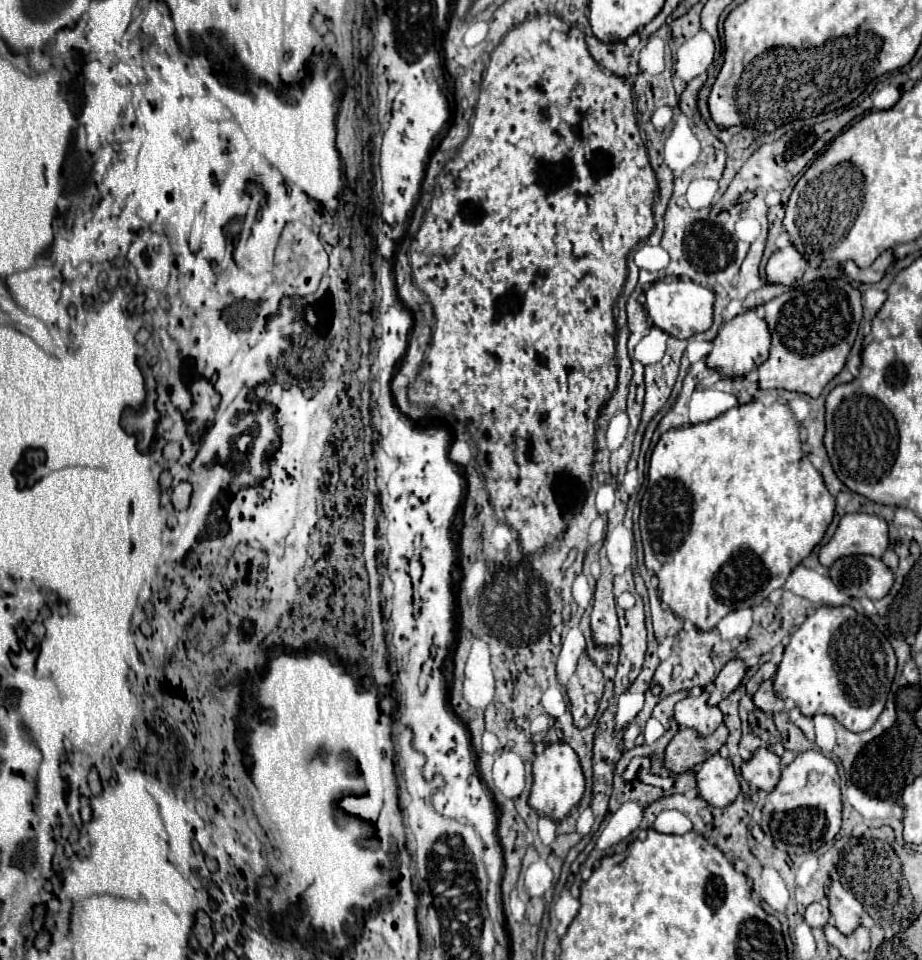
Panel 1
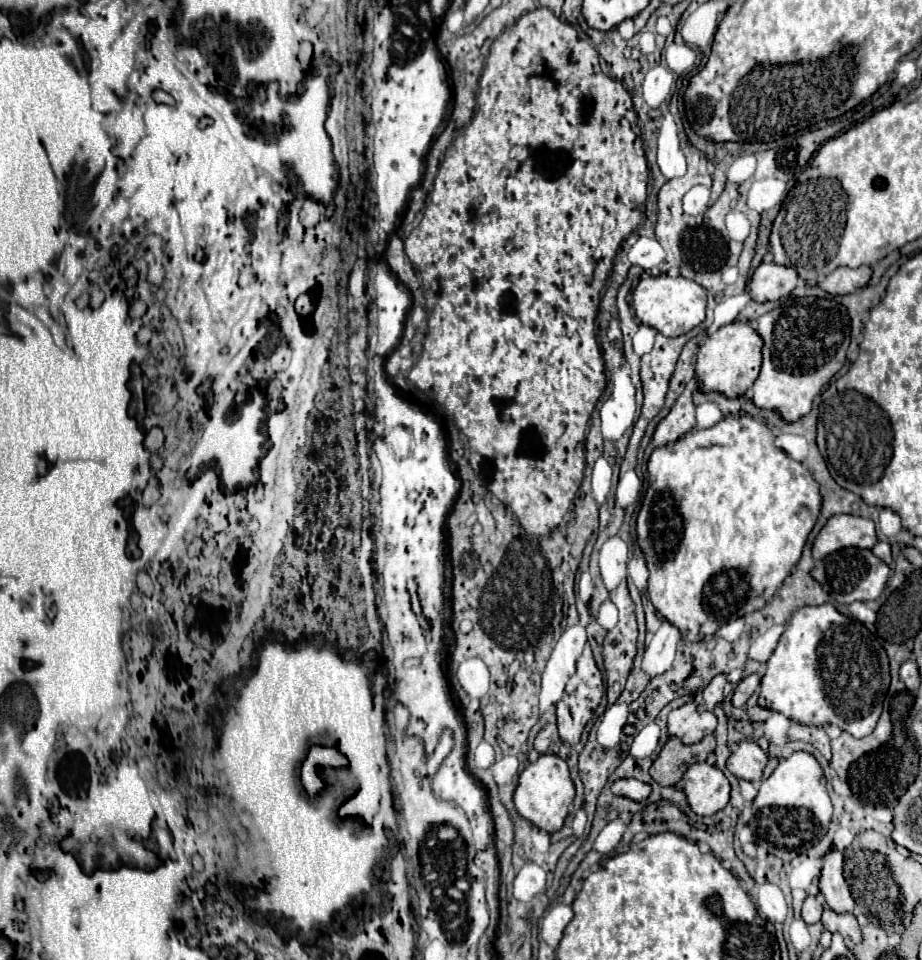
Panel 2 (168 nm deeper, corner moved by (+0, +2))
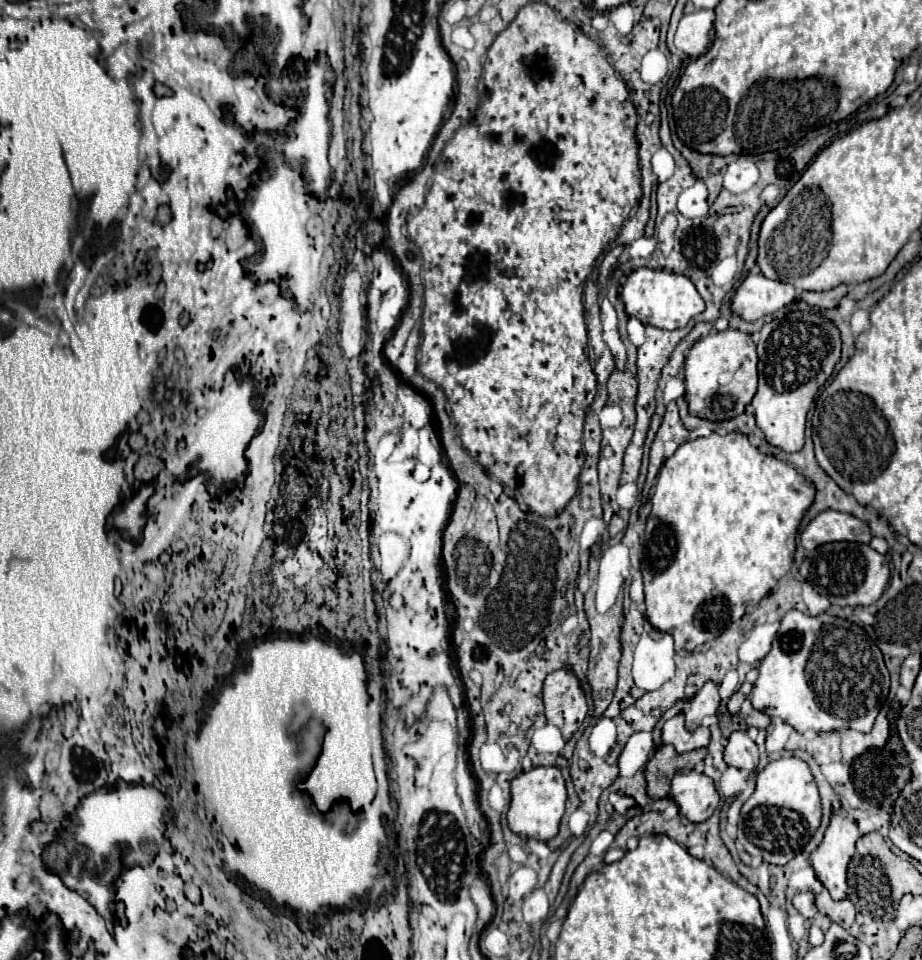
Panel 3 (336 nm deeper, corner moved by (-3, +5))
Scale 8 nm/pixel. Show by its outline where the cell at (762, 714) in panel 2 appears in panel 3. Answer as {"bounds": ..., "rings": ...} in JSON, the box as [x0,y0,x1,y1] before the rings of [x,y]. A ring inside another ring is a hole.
{"bounds":[739,699,771,729],"rings":[[[745,699],[745,701],[743,701],[739,715],[743,715],[743,717],[745,717],[745,721],[749,723],[749,727],[765,729],[765,727],[769,727],[769,723],[771,723],[771,719],[767,717],[767,713],[757,711],[757,709],[751,705],[751,701],[749,701],[749,699]]]}

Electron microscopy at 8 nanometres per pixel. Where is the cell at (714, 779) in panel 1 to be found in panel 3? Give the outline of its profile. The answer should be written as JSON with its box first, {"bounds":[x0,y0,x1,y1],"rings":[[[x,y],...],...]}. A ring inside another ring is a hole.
{"bounds":[669,771,719,823],"rings":[[[697,771],[677,773],[671,781],[669,795],[677,801],[681,815],[685,815],[691,823],[701,823],[709,819],[719,805],[715,781]]]}

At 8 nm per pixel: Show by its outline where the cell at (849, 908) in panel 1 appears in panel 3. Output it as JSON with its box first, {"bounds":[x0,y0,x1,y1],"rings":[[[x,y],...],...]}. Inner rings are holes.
{"bounds":[811,811,859,901],"rings":[[[833,811],[823,843],[811,853],[817,879],[837,901],[847,897],[847,863],[855,853],[855,841],[859,837],[857,825],[845,821],[841,811]]]}

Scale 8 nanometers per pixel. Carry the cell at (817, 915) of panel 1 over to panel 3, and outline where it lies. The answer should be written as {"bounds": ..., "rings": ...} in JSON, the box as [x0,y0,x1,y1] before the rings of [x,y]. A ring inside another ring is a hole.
{"bounds":[793,893,817,919],"rings":[[[813,893],[795,895],[793,897],[793,905],[805,919],[813,919],[817,915],[817,905],[815,905],[815,895]]]}

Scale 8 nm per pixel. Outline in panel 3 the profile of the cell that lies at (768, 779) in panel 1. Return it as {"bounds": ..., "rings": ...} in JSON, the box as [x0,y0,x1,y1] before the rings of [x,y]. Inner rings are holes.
{"bounds":[725,731,759,771],"rings":[[[735,731],[725,747],[725,763],[737,769],[755,771],[759,765],[759,749],[745,731]]]}

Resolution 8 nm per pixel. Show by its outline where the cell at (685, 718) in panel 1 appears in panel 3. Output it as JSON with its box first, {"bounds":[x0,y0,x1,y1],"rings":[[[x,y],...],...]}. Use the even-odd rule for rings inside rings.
{"bounds":[661,713,711,753],"rings":[[[679,713],[663,725],[661,739],[663,739],[663,743],[671,743],[679,753],[685,753],[685,751],[693,751],[699,747],[707,747],[709,739],[711,739],[711,731],[709,731],[709,727],[699,727],[695,731],[689,731],[685,727],[683,713]]]}

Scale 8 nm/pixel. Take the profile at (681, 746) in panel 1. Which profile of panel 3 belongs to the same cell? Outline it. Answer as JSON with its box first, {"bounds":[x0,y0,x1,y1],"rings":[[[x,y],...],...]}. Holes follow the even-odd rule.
{"bounds":[645,745,707,799],"rings":[[[661,745],[659,751],[649,759],[645,777],[647,777],[647,793],[653,799],[661,799],[669,795],[671,789],[671,777],[677,773],[681,765],[695,767],[699,761],[703,761],[707,755],[707,749],[695,749],[691,753],[675,753],[671,745]]]}

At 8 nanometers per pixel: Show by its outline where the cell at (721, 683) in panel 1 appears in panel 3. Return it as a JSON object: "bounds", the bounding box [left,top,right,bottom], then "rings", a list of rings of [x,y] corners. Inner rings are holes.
{"bounds":[685,681,719,729],"rings":[[[707,681],[693,699],[689,699],[689,705],[687,705],[687,711],[685,711],[685,725],[687,729],[695,729],[701,725],[703,717],[707,715],[713,715],[717,713],[717,707],[719,707],[719,685],[715,681]]]}

